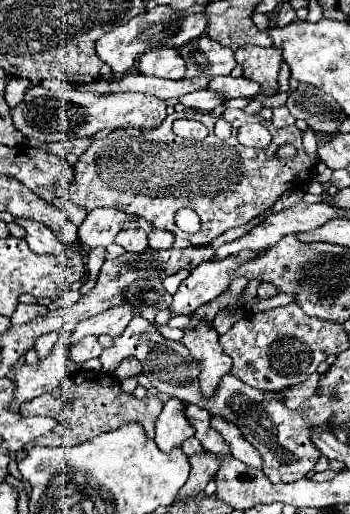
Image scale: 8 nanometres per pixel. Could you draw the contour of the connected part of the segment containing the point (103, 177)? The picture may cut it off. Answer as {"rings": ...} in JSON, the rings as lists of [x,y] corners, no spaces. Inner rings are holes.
{"rings":[[[227,108],[223,118],[231,124],[231,136],[227,140],[219,140],[213,134],[217,118],[211,114],[189,116],[185,112],[173,112],[161,122],[159,128],[113,130],[105,138],[95,140],[89,150],[79,156],[79,162],[73,166],[73,182],[61,188],[63,196],[85,210],[105,206],[127,214],[137,214],[151,226],[163,228],[175,236],[183,236],[175,226],[175,212],[181,208],[191,208],[203,222],[201,230],[195,234],[195,244],[207,244],[225,230],[243,226],[251,218],[263,214],[283,192],[299,188],[305,180],[309,180],[315,166],[315,160],[311,160],[301,146],[303,132],[295,124],[289,126],[289,130],[275,130],[271,124],[267,124],[273,140],[267,148],[259,150],[241,146],[237,140],[239,126],[247,122],[259,122],[259,116],[249,116],[243,110]],[[177,118],[201,118],[201,122],[205,122],[209,128],[209,136],[203,142],[179,138],[171,130],[171,124]],[[285,144],[297,148],[295,158],[277,156],[277,150]]]}

